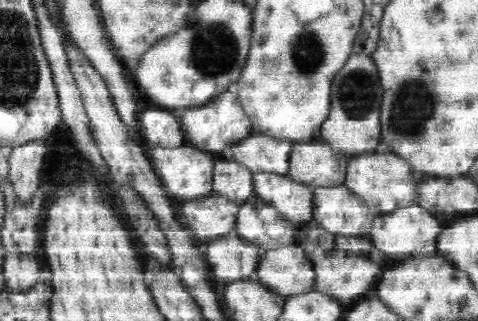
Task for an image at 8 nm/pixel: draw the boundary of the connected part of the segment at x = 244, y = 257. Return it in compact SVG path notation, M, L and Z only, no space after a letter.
M236 232L214 240L203 253L212 274L226 282L246 280L259 266L259 246L242 240Z

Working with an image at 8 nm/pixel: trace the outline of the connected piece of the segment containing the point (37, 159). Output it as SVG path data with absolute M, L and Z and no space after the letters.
M42 138L12 147L8 160L9 180L18 202L30 202L30 198L34 198L48 146L48 140Z

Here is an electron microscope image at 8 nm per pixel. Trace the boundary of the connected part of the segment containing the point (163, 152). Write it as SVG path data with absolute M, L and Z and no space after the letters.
M154 146L147 151L153 171L170 196L180 196L190 200L214 192L212 182L215 160L212 160L208 154L204 154L204 151L196 150L192 146Z

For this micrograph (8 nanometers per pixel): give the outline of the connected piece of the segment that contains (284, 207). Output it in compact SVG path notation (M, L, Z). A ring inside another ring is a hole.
M272 172L253 174L255 196L270 203L290 222L298 224L313 220L314 186L290 180Z

